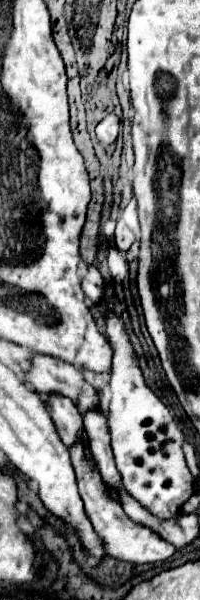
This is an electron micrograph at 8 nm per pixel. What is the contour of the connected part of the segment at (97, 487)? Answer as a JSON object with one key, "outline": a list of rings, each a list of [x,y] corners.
{"outline":[[[81,437],[77,439],[77,443],[73,447],[69,447],[69,453],[71,453],[71,465],[73,465],[75,475],[77,475],[79,495],[85,503],[85,513],[87,513],[95,533],[103,541],[103,547],[107,549],[107,555],[111,555],[115,559],[121,559],[121,561],[129,561],[129,563],[161,563],[161,561],[167,561],[175,553],[175,547],[171,543],[167,543],[163,537],[159,537],[157,533],[153,533],[151,529],[131,521],[125,515],[119,501],[115,501],[111,497],[111,493],[107,491],[99,469],[87,457],[85,443],[83,443]]]}

